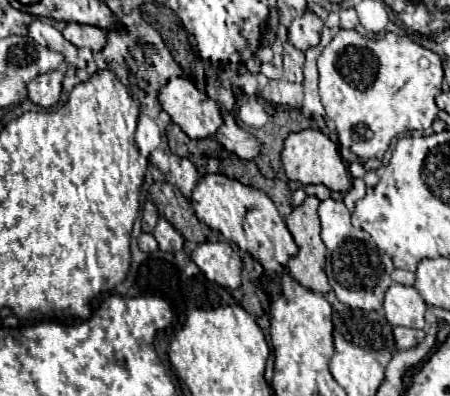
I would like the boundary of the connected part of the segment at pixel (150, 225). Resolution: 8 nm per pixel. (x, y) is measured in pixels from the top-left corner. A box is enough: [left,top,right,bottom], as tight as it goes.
[143,202,157,232]

